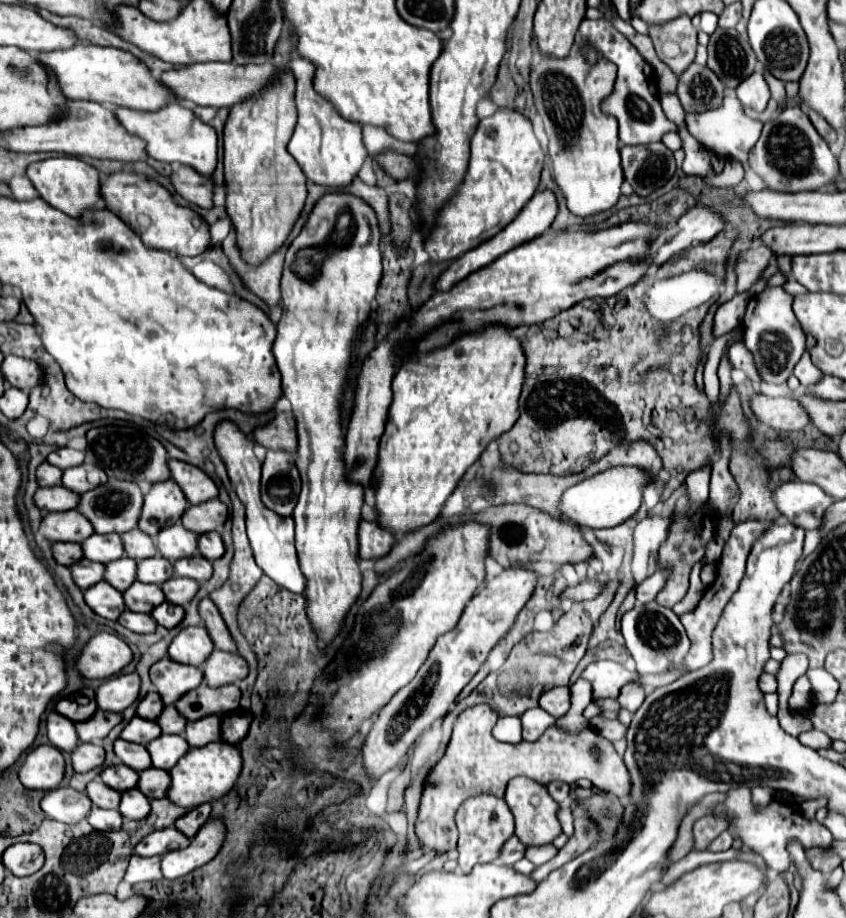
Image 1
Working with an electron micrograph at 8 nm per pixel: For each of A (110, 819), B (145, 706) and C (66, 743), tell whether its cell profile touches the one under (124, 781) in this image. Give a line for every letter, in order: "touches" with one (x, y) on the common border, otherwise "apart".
A: apart
B: apart
C: apart

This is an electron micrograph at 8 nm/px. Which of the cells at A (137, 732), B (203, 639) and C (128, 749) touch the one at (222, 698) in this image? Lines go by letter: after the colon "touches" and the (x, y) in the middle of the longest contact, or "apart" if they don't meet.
A: apart
B: apart
C: apart

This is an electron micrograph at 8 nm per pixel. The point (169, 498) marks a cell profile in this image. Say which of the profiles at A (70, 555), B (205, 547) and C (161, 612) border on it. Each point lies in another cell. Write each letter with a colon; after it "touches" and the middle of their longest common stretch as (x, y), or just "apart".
A: apart
B: apart
C: apart

